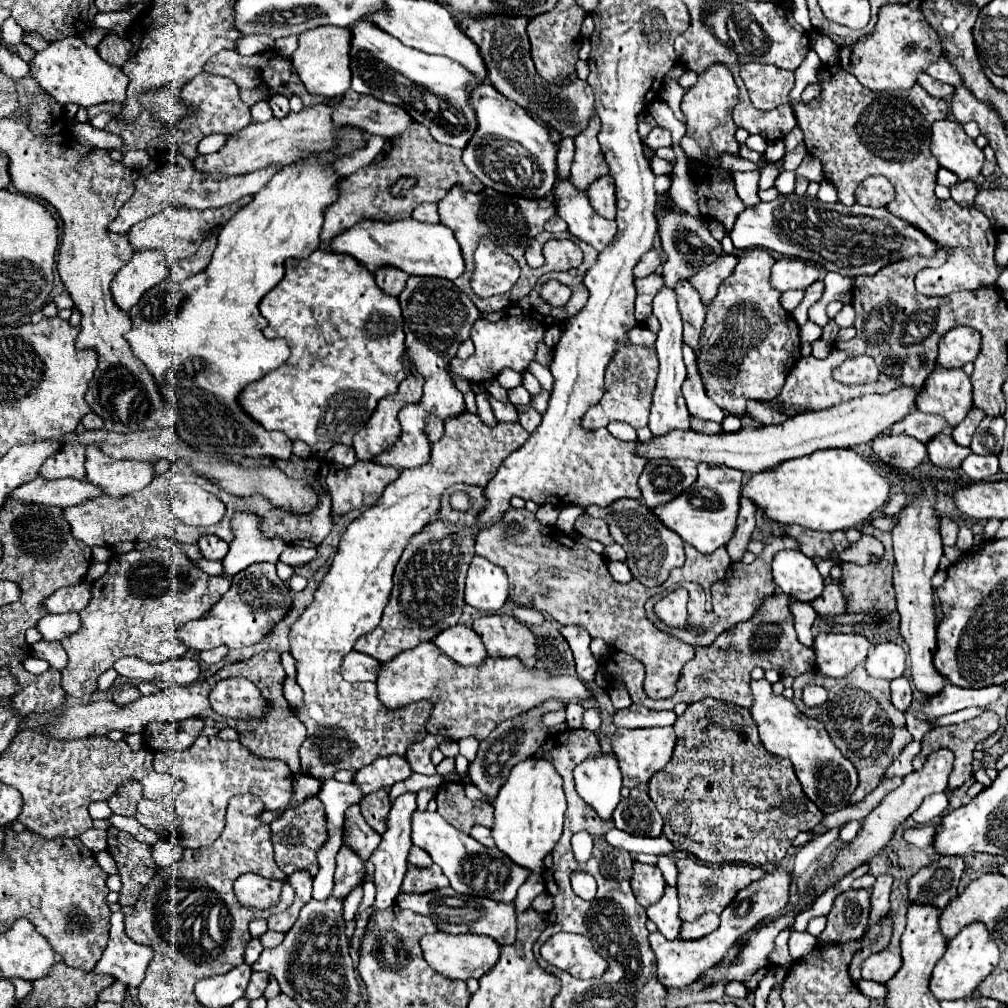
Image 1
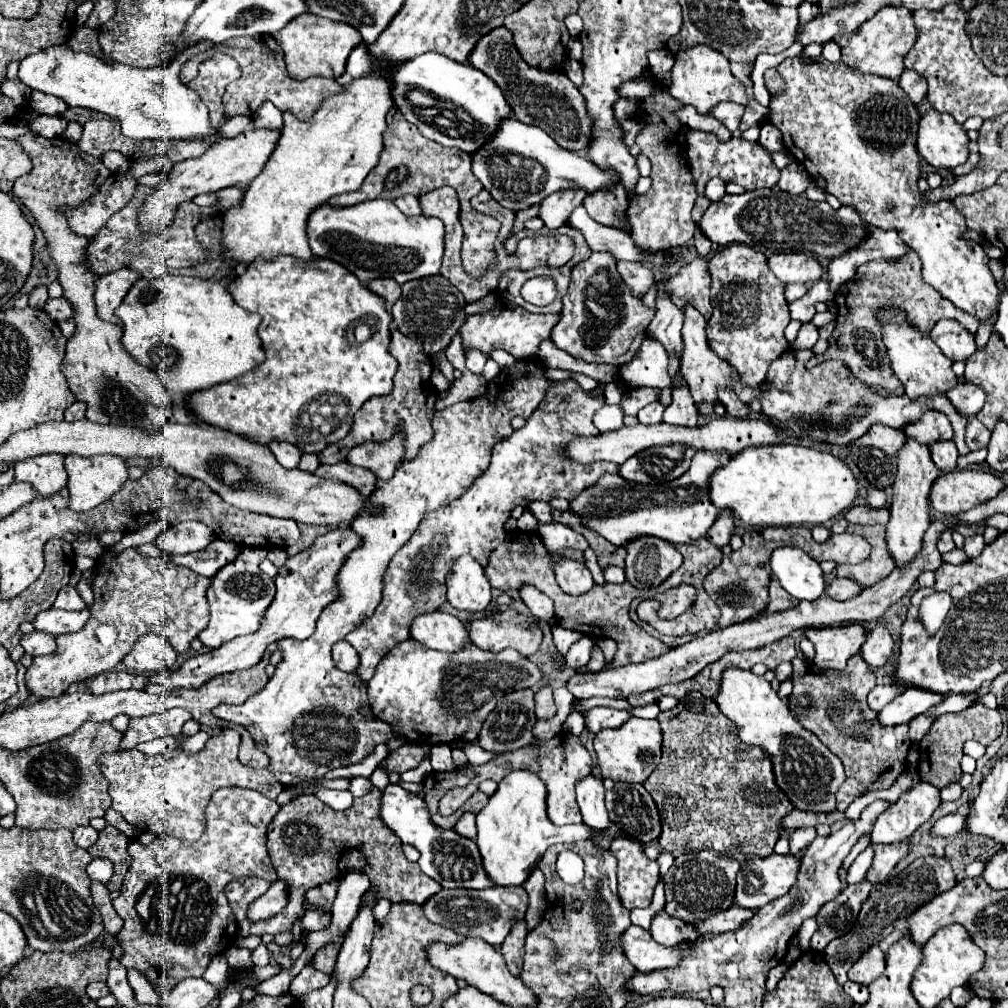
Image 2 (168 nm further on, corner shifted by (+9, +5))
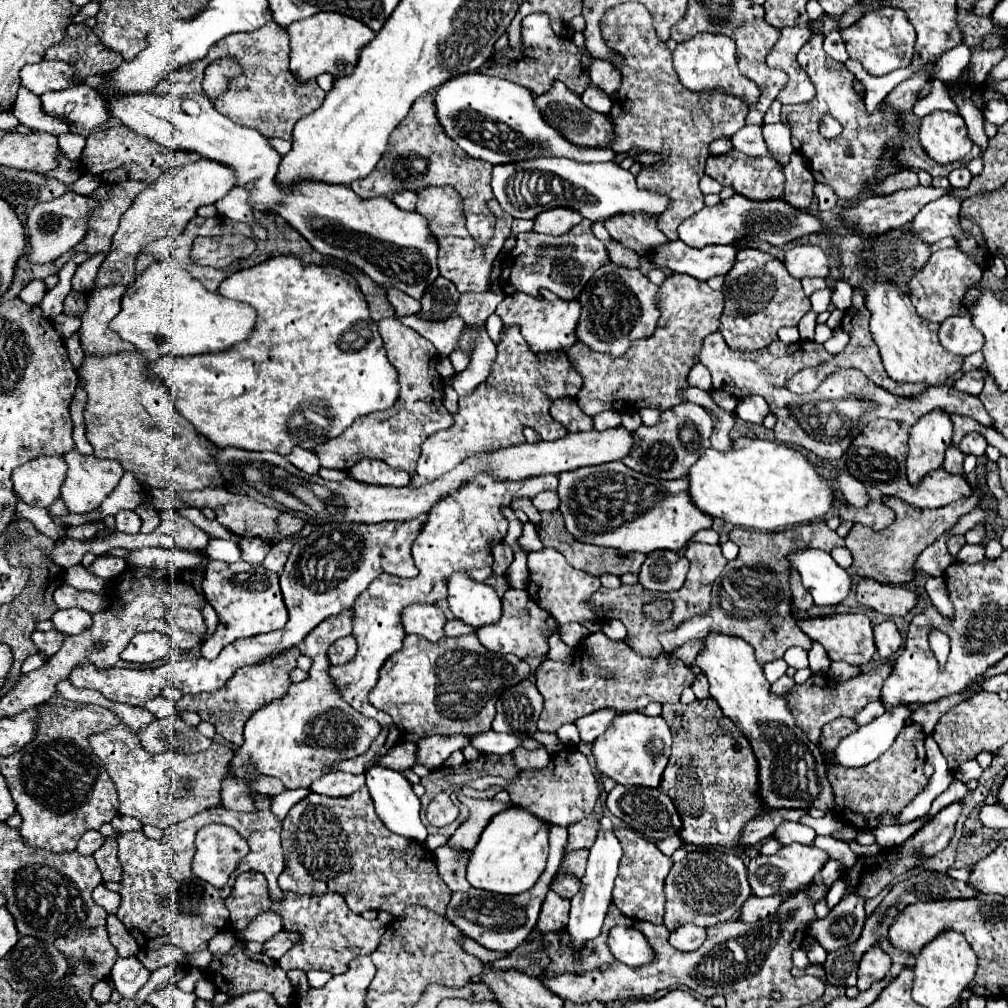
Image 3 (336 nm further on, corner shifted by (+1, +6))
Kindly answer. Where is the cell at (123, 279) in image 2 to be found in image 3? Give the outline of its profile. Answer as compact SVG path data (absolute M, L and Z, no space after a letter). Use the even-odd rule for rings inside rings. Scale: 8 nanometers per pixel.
M108 286L104 290L94 290L88 296L86 312L80 316L82 326L78 330L84 352L94 356L108 356L124 350L136 350L136 346L116 338L116 334L108 330L108 322L120 310L120 298L124 296L124 290L126 286Z

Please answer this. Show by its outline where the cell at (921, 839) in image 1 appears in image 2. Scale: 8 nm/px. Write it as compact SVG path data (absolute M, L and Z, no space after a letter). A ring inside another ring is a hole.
M954 813L954 815L946 815L942 819L938 819L934 823L934 827L930 829L932 837L950 837L950 835L956 835L964 829L964 815L960 813Z

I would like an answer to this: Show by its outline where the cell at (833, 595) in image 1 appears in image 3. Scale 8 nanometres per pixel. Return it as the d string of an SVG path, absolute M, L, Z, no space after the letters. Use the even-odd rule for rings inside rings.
M866 578L856 586L856 600L880 614L902 618L918 604L918 594L902 586L888 586Z

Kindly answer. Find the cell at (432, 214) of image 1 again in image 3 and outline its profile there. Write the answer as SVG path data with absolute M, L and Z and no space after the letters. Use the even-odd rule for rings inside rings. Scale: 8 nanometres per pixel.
M404 190L404 192L398 192L392 202L400 208L400 210L408 210L412 212L414 206L416 206L416 192L410 192L410 190Z

